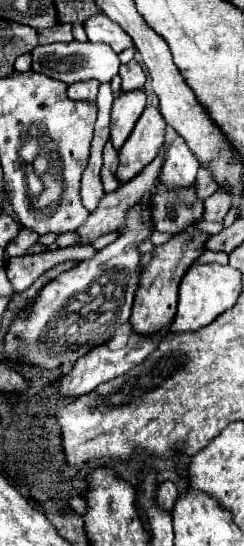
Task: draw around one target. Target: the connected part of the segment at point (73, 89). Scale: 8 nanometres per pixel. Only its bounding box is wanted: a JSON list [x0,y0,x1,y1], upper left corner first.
[67,80,99,100]

